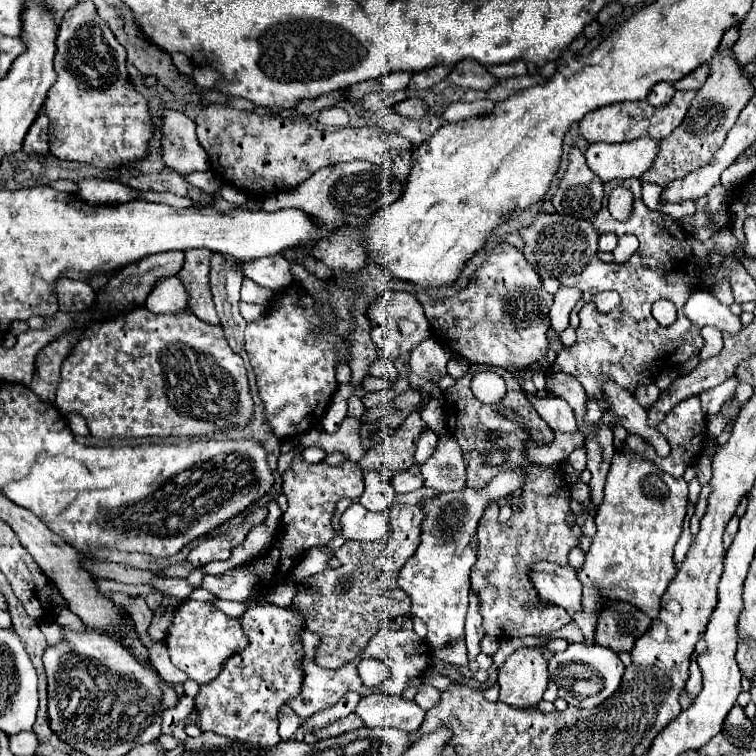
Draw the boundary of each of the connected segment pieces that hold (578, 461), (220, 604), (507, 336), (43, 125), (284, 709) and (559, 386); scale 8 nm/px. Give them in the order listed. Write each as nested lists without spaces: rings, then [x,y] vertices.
[[[585,448],[576,449],[569,455],[568,459],[575,471],[581,474],[586,468],[587,452],[585,452]]]
[[[215,600],[212,601],[214,607],[220,609],[225,614],[231,617],[240,617],[247,609],[247,604],[241,604],[238,602],[227,600]]]
[[[499,244],[487,258],[483,266],[479,266],[473,274],[469,286],[459,290],[453,296],[439,298],[431,308],[425,308],[427,320],[433,328],[433,338],[447,348],[455,356],[467,358],[471,364],[493,364],[505,370],[521,370],[529,364],[543,358],[547,350],[547,330],[549,330],[549,308],[553,304],[553,296],[541,290],[541,278],[527,264],[523,254],[509,246]]]
[[[43,108],[25,136],[23,150],[27,154],[45,154],[49,150],[49,118]]]
[[[281,706],[281,710],[279,710],[279,736],[281,736],[281,740],[293,740],[295,730],[301,726],[301,722],[303,720],[289,706]]]
[[[545,364],[545,374],[547,374],[547,388],[559,396],[565,398],[569,402],[569,406],[573,408],[575,420],[579,430],[591,430],[593,424],[585,422],[585,412],[587,412],[587,394],[583,390],[583,386],[577,382],[577,378],[563,378],[561,372],[551,372],[551,364]]]

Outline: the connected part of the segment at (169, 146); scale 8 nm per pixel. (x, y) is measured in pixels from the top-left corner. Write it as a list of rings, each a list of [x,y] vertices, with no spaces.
[[[173,108],[161,110],[161,160],[181,176],[207,172],[207,152],[197,142],[195,122]]]

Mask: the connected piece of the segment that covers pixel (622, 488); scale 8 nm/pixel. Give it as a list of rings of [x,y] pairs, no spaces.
[[[615,454],[611,462],[611,470],[607,474],[603,502],[597,506],[595,516],[595,538],[585,554],[585,564],[577,570],[577,578],[583,584],[583,600],[581,610],[571,616],[573,624],[583,632],[583,644],[595,644],[595,626],[599,614],[611,602],[631,602],[649,618],[657,618],[661,608],[661,596],[665,594],[669,582],[675,578],[675,564],[673,564],[673,548],[681,536],[681,526],[685,520],[685,506],[687,506],[687,482],[683,478],[673,478],[671,474],[659,470],[653,462],[641,458],[639,454]]]

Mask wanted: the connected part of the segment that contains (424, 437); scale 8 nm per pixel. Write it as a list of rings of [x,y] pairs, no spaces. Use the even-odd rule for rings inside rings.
[[[426,429],[422,433],[419,440],[416,442],[416,452],[414,458],[417,463],[423,463],[431,456],[431,454],[433,454],[437,441],[438,437],[432,430]]]

